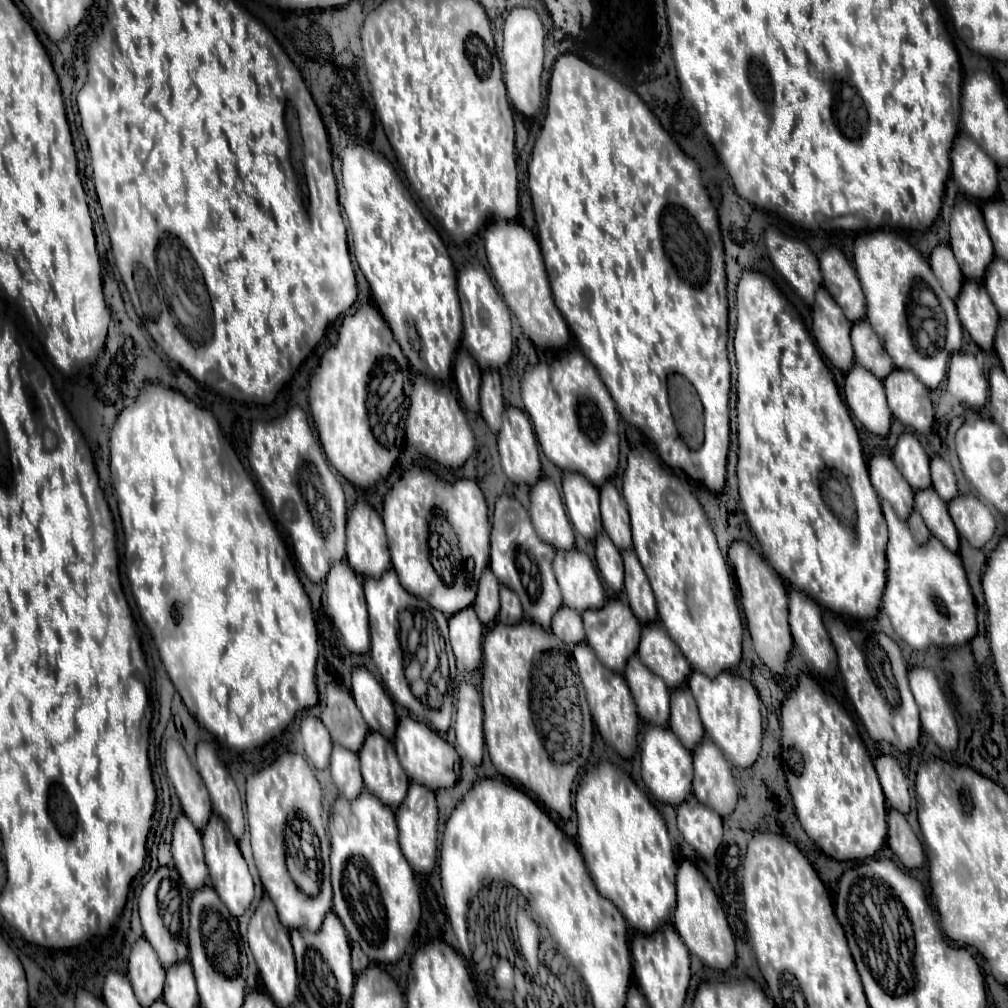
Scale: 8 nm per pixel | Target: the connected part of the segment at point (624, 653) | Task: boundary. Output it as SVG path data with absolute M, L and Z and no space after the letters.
M612 599L600 609L584 611L582 619L584 619L584 629L586 629L586 643L596 651L598 659L608 669L612 669L616 673L624 673L628 657L634 655L638 649L640 629L642 629L642 625L640 625L640 621L636 621L632 609L628 609L628 605L622 603L620 599Z

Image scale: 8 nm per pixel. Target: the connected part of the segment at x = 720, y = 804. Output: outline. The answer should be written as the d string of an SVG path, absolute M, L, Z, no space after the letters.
M708 735L694 747L692 791L700 803L712 807L722 817L730 815L738 801L738 787L732 775L732 765L728 765L724 753L712 745Z

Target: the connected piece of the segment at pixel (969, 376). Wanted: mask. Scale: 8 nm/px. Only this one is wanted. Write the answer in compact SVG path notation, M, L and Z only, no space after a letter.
M954 353L948 371L948 391L972 409L980 409L988 401L988 379L982 365L970 353Z

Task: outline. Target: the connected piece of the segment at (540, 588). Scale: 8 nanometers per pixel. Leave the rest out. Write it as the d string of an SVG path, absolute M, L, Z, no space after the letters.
M498 497L490 533L490 569L500 583L508 585L512 591L518 593L524 607L524 619L534 621L544 629L550 629L552 615L562 605L562 593L552 573L552 559L554 549L552 545L540 541L532 527L528 511L514 497Z

